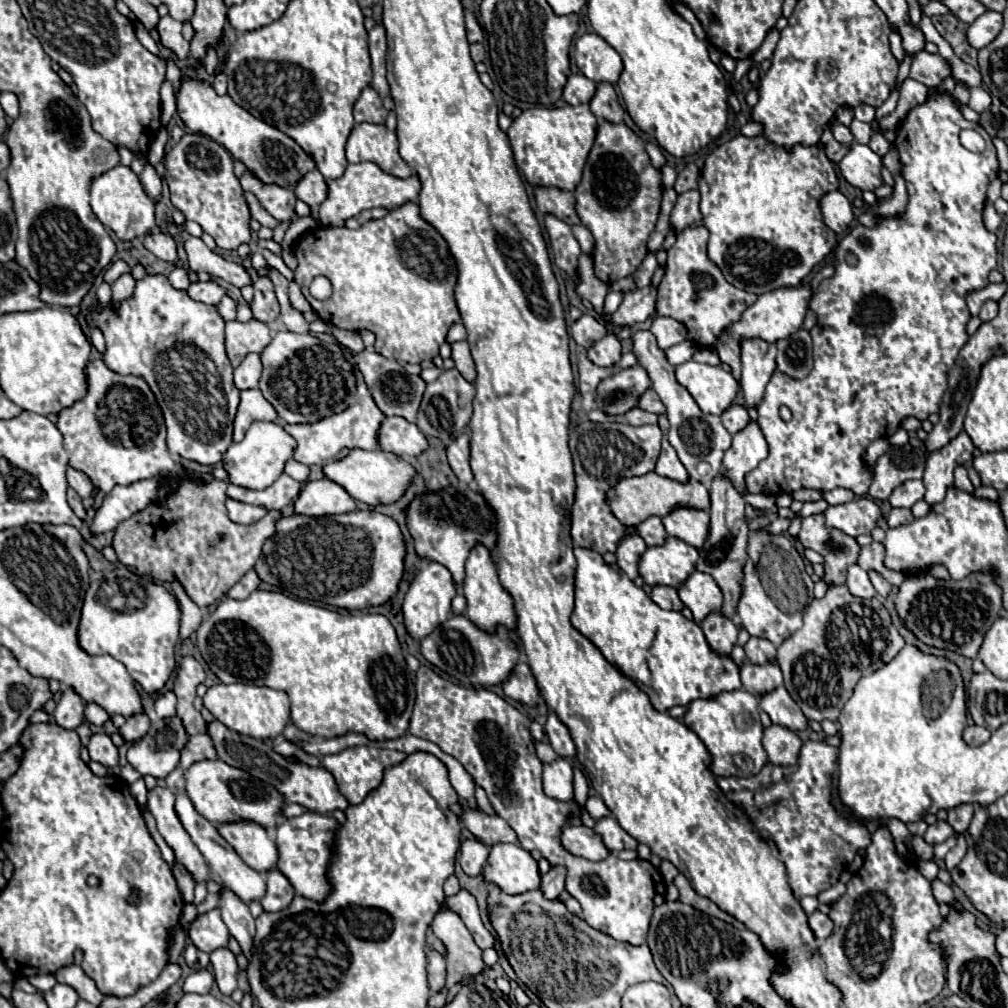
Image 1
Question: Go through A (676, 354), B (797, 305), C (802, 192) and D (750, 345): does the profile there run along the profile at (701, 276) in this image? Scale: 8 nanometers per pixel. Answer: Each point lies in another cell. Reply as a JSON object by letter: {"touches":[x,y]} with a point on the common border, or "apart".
{"A":{"touches":[691,343]},"B":{"touches":[736,321]},"C":{"touches":[720,268]},"D":"apart"}

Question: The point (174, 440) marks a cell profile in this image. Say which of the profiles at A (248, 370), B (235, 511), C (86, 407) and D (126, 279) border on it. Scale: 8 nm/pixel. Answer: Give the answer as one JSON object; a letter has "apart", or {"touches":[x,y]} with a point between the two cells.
{"A":{"touches":[234,381]},"B":"apart","C":{"touches":[154,398]},"D":{"touches":[125,298]}}

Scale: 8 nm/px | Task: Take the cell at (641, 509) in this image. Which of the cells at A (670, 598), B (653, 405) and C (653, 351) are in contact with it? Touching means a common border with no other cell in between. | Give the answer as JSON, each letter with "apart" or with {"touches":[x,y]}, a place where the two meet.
{"A":"apart","B":"apart","C":{"touches":[699,482]}}

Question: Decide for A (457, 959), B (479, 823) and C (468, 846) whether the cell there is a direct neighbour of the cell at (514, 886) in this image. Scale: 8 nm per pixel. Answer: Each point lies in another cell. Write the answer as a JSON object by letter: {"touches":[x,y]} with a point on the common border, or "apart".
{"A":"apart","B":{"touches":[505,841]},"C":{"touches":[486,860]}}

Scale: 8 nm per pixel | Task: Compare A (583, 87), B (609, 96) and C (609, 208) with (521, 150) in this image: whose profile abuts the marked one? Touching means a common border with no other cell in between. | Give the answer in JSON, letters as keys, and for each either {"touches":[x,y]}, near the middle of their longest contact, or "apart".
{"A":{"touches":[575,105]},"B":{"touches":[592,112]},"C":{"touches":[587,156]}}

